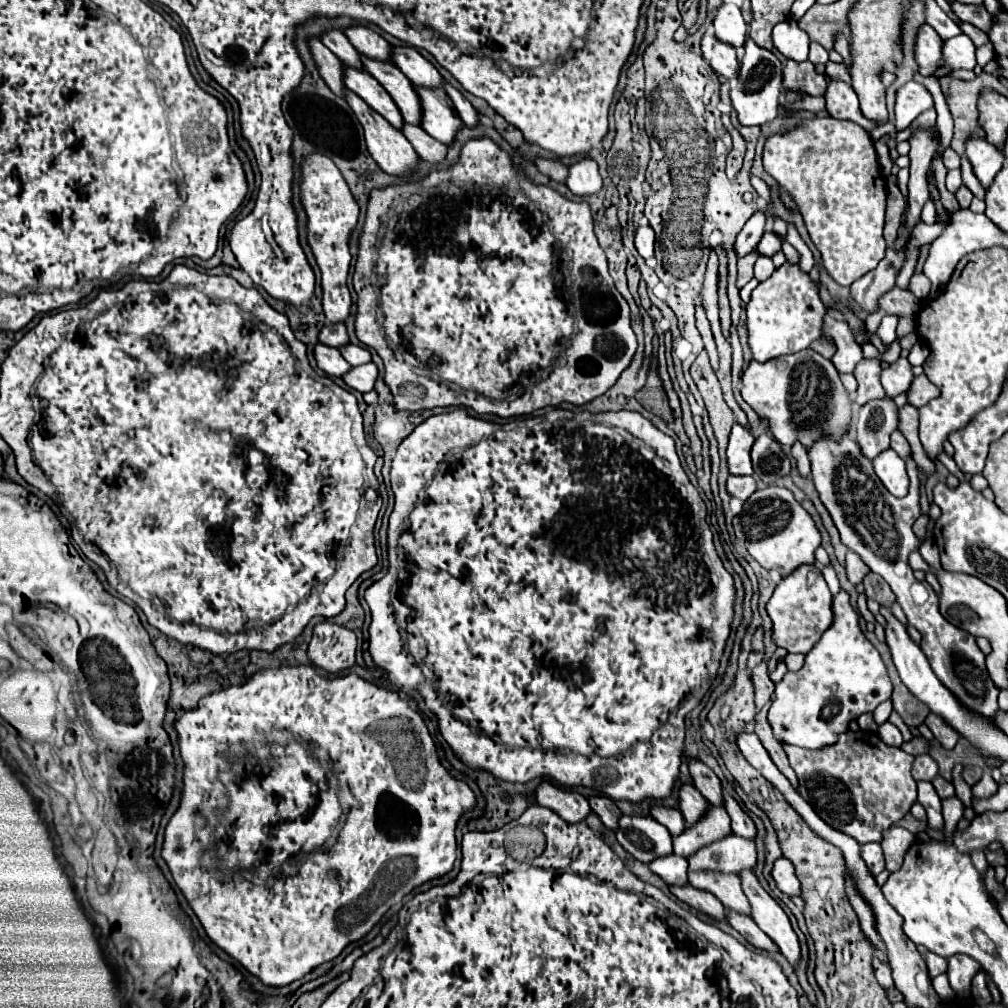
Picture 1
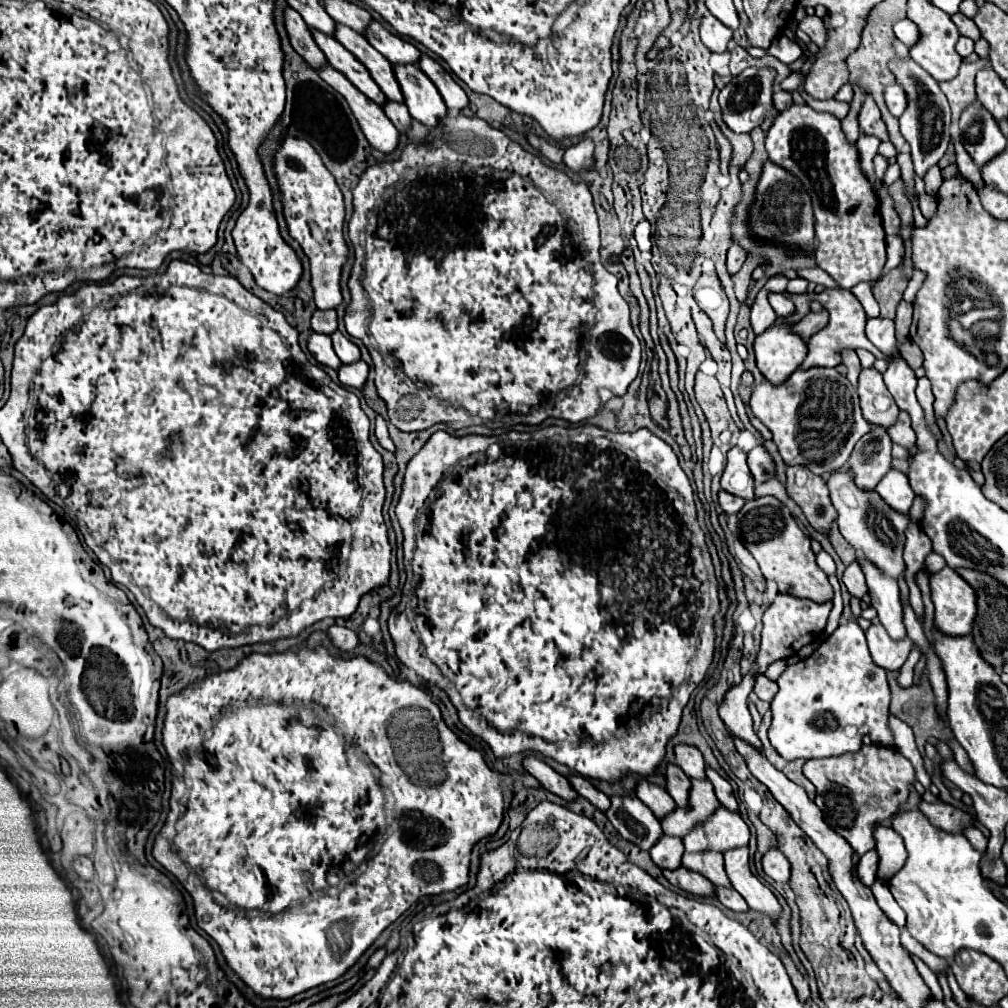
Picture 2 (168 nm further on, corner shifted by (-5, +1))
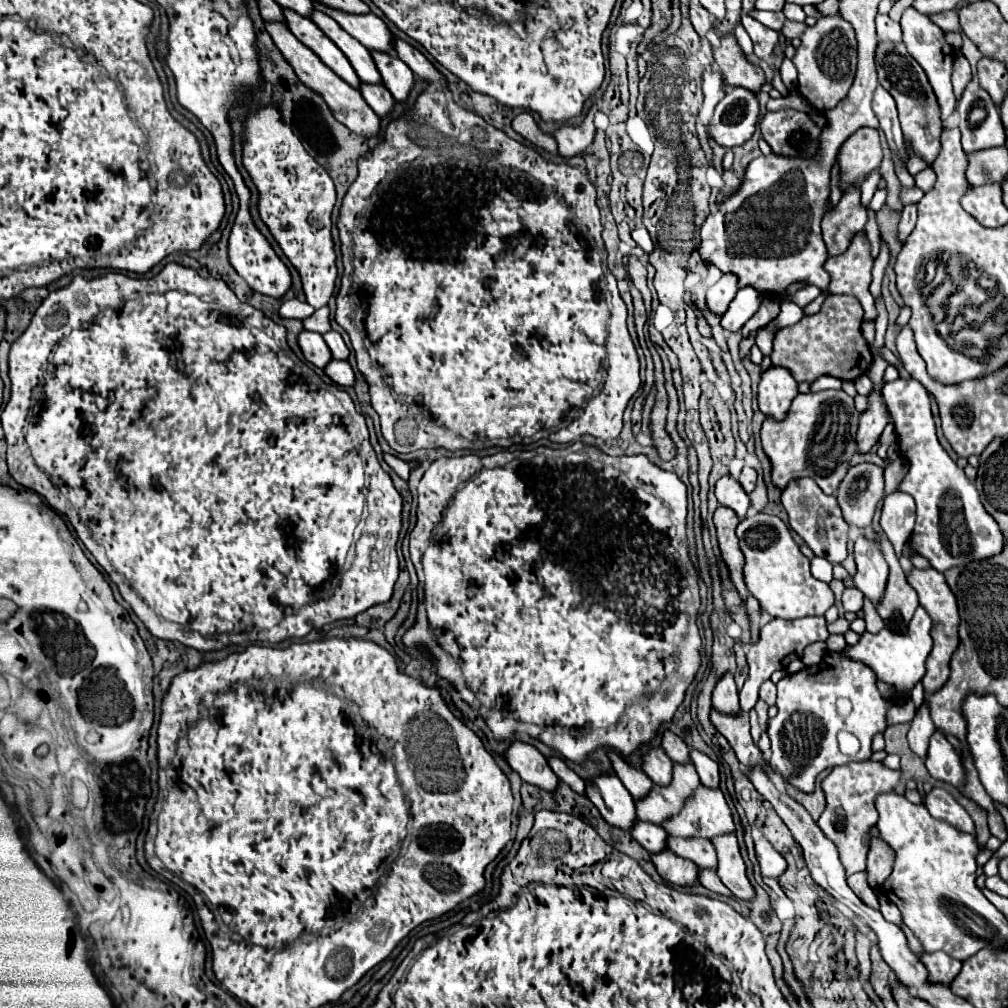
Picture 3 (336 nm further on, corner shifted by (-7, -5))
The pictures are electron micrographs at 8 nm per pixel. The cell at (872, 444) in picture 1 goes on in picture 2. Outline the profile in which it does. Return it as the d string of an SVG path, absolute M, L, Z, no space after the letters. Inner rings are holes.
M872 427L872 431L856 443L848 459L848 469L852 471L856 487L860 487L862 491L876 489L886 471L890 471L890 449L892 441L884 427Z

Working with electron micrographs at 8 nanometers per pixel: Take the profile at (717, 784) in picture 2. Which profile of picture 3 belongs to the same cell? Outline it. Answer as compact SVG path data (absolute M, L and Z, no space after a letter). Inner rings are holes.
M692 749L692 765L696 767L702 785L706 785L708 789L720 789L720 771L718 771L718 765L708 755Z

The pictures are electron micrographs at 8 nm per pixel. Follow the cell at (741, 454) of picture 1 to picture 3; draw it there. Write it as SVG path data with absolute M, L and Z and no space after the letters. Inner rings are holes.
M724 475L716 483L716 497L720 505L726 505L738 513L738 517L744 517L750 507L750 497L740 485L740 481L732 479L732 475Z

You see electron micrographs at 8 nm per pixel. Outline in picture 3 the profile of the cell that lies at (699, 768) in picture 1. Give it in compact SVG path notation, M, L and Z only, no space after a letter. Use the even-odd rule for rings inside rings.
M666 731L662 737L662 747L666 751L666 755L680 765L688 765L690 763L690 747L672 731Z

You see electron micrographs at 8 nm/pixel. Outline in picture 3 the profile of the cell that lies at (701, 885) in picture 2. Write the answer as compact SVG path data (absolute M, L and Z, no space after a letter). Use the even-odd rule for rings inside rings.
M672 851L662 853L660 857L652 857L660 877L672 885L694 885L698 883L698 869L692 865L692 861L684 861L682 857L676 857Z

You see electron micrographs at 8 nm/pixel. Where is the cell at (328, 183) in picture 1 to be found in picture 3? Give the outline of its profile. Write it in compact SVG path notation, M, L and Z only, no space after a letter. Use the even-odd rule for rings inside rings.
M266 107L246 119L246 143L242 161L260 191L260 217L270 227L286 257L298 269L306 301L314 309L326 307L334 295L334 283L338 277L330 221L336 203L332 179L310 157L292 129L280 121L276 107Z

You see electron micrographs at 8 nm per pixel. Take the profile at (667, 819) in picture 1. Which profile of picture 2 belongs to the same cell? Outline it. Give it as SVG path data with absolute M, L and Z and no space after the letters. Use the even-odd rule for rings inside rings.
M640 779L636 783L636 797L646 803L656 817L664 817L666 813L674 811L674 799L668 795L666 789L662 789L656 783L650 783L646 779Z

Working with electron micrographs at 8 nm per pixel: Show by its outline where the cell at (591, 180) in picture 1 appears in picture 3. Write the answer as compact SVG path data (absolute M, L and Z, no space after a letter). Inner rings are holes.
M592 105L588 117L584 119L582 125L578 127L560 127L554 137L558 141L558 151L562 157L576 157L580 153L584 153L592 141L594 141L594 135L596 135L596 127L592 123L592 117L594 113L598 111L596 105Z

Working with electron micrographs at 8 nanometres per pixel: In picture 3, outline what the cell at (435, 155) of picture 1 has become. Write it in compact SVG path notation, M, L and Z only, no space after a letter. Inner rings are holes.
M362 83L362 85L360 85L360 93L362 93L364 101L366 101L366 103L376 111L376 115L380 115L380 117L386 117L386 115L394 109L394 105L396 105L394 97L388 93L388 89L386 89L384 85L368 85L368 83Z

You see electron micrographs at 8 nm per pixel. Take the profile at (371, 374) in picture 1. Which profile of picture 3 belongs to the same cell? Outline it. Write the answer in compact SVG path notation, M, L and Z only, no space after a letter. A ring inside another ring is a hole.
M334 359L334 361L330 361L330 365L326 365L324 371L334 383L338 383L342 387L354 387L354 383L356 383L354 369L350 367L348 361L336 361Z

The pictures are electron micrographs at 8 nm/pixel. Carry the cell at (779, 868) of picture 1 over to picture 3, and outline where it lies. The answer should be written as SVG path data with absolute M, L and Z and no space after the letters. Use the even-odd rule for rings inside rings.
M764 837L756 839L756 859L760 863L760 869L762 869L764 877L778 879L786 871L784 857Z

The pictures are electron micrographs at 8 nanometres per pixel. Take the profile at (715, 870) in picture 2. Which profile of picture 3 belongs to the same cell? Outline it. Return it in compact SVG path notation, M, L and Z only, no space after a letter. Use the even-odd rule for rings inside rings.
M670 837L672 841L672 851L682 857L692 861L698 869L716 869L716 849L712 841L704 839L680 839L680 837Z

